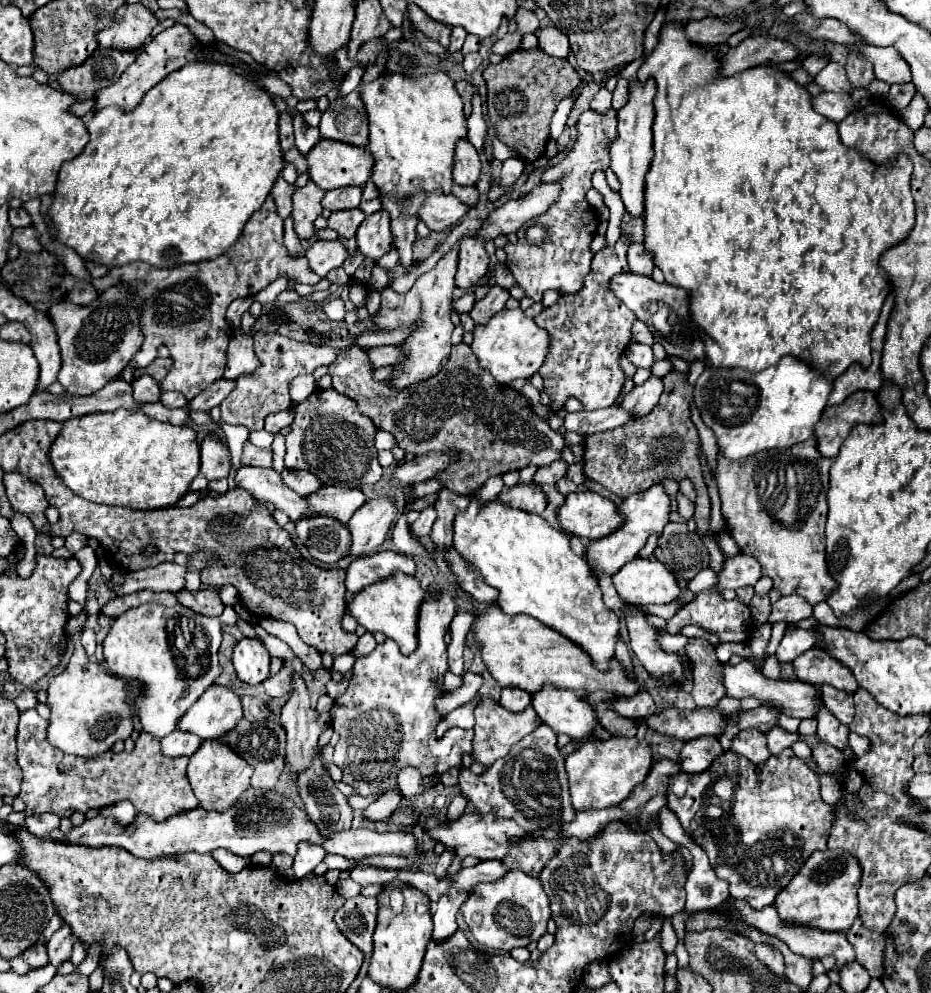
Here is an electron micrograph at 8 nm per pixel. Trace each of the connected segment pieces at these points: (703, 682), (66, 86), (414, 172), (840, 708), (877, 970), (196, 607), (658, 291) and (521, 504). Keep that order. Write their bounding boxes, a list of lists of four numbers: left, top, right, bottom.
[[685,637,723,707],[59,49,139,117],[357,71,467,273],[821,685,855,725],[847,919,883,977],[177,589,223,617],[609,273,689,335],[499,483,547,515]]

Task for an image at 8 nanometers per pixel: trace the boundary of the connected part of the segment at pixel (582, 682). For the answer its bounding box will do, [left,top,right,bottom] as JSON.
[475,609,643,697]

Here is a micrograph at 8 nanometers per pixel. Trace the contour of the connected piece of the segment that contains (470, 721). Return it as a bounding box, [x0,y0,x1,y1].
[437,694,481,735]

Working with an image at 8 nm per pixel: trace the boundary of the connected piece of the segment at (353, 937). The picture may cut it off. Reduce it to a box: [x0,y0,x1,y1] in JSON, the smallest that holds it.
[335,895,377,953]

